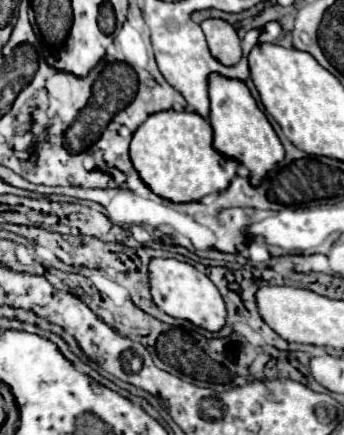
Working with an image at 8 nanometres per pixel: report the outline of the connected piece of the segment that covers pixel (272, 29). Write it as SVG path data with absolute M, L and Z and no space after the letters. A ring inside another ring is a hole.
M272 20L272 22L268 22L268 24L264 26L264 34L260 36L260 42L262 42L262 40L264 40L264 42L274 42L274 40L278 38L278 34L282 34L282 24L276 22L276 20Z

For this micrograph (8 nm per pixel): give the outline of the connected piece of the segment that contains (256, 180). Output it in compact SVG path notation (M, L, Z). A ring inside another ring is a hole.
M220 74L210 76L210 124L214 128L214 148L244 164L250 170L250 184L260 186L262 178L284 160L284 148L270 126L266 114L258 108L248 86L240 80L230 80Z

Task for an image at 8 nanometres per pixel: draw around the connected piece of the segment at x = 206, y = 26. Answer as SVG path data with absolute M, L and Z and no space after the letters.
M204 20L202 30L210 48L210 54L224 66L234 66L242 58L240 38L236 30L224 20Z

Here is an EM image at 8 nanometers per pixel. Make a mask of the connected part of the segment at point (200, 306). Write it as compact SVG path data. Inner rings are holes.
M154 258L150 262L150 292L160 310L164 310L172 318L182 318L192 322L198 328L218 332L226 324L226 306L218 292L218 288L212 284L212 280L198 272L188 262L178 262L172 258Z

